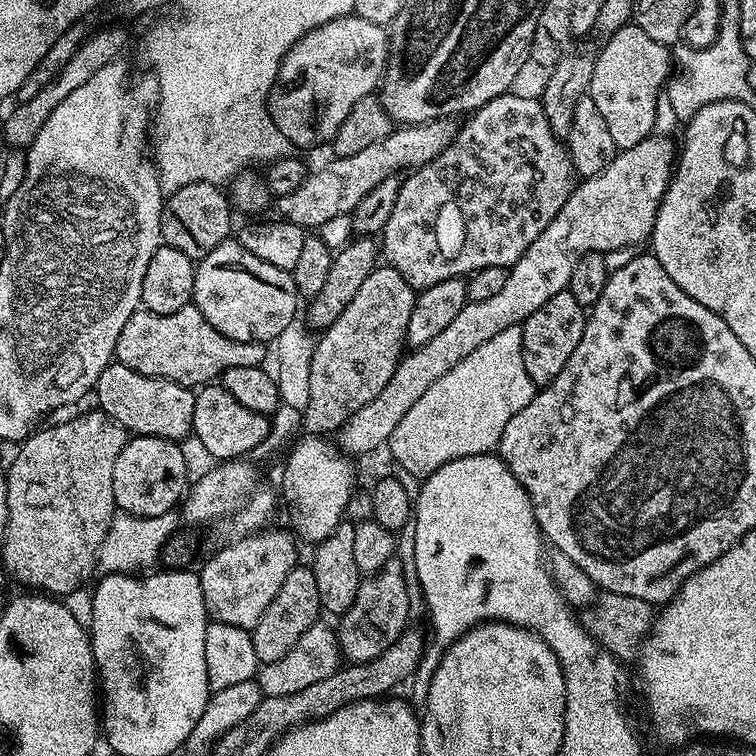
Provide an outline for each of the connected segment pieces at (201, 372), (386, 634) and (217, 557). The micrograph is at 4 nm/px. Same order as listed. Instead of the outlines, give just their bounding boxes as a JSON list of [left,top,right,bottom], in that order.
[[115,303,264,390],[339,559,411,664],[199,526,298,629]]

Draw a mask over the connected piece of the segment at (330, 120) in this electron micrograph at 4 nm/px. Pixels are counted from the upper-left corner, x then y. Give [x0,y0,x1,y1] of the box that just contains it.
[268,14,388,149]

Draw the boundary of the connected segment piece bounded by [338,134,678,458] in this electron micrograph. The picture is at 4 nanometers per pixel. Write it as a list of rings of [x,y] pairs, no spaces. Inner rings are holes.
[[[654,134],[643,139],[637,146],[621,149],[598,176],[583,179],[573,189],[570,198],[551,220],[550,225],[546,226],[534,242],[530,242],[526,254],[522,254],[522,258],[518,258],[518,262],[508,269],[506,286],[502,286],[499,294],[486,298],[486,302],[468,303],[462,310],[458,310],[458,315],[450,321],[450,326],[446,326],[446,330],[441,330],[435,338],[430,338],[426,346],[411,349],[394,370],[394,378],[386,382],[386,390],[382,390],[382,394],[378,394],[374,402],[366,402],[366,406],[362,406],[362,410],[358,410],[358,414],[350,417],[340,429],[338,433],[340,451],[349,457],[357,458],[356,456],[364,456],[375,448],[383,449],[394,434],[394,426],[402,422],[406,410],[410,410],[410,406],[414,406],[414,402],[418,402],[418,398],[422,398],[422,394],[426,394],[426,390],[434,386],[434,382],[438,382],[438,378],[442,378],[446,370],[454,370],[454,366],[458,366],[462,358],[474,354],[474,350],[478,350],[482,342],[490,342],[494,334],[502,334],[502,330],[523,325],[524,321],[530,318],[530,314],[534,314],[534,310],[538,310],[545,302],[550,302],[554,294],[565,291],[570,282],[570,274],[574,274],[574,266],[578,266],[583,256],[591,252],[608,253],[618,250],[616,244],[626,247],[645,243],[652,235],[654,218],[657,216],[658,206],[661,205],[661,198],[668,189],[671,170],[675,167],[675,157],[678,152],[675,142],[673,144],[672,141],[658,136]]]

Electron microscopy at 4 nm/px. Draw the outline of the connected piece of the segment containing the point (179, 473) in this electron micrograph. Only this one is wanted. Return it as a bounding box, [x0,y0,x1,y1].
[114,435,190,516]

